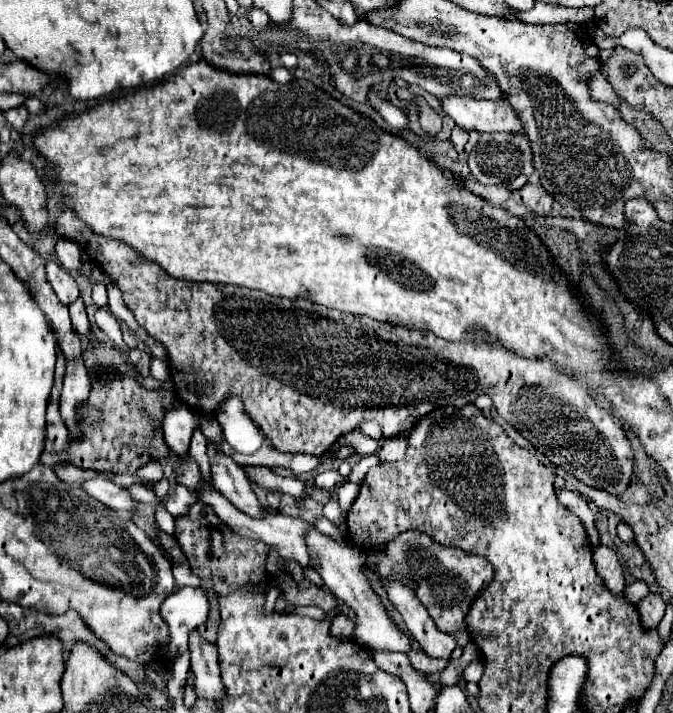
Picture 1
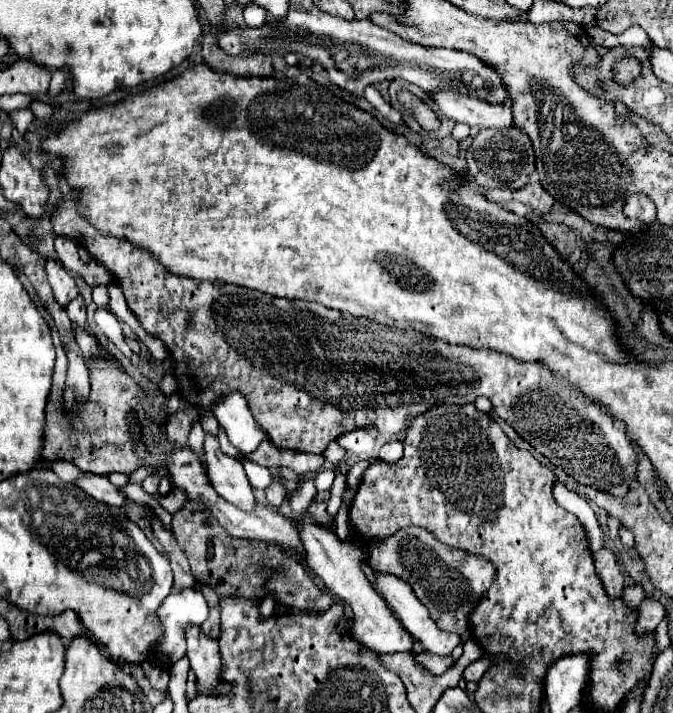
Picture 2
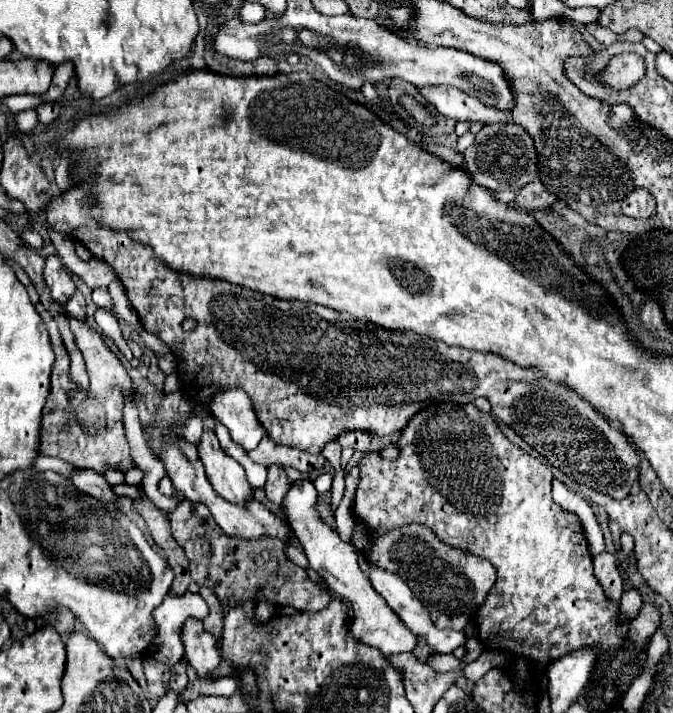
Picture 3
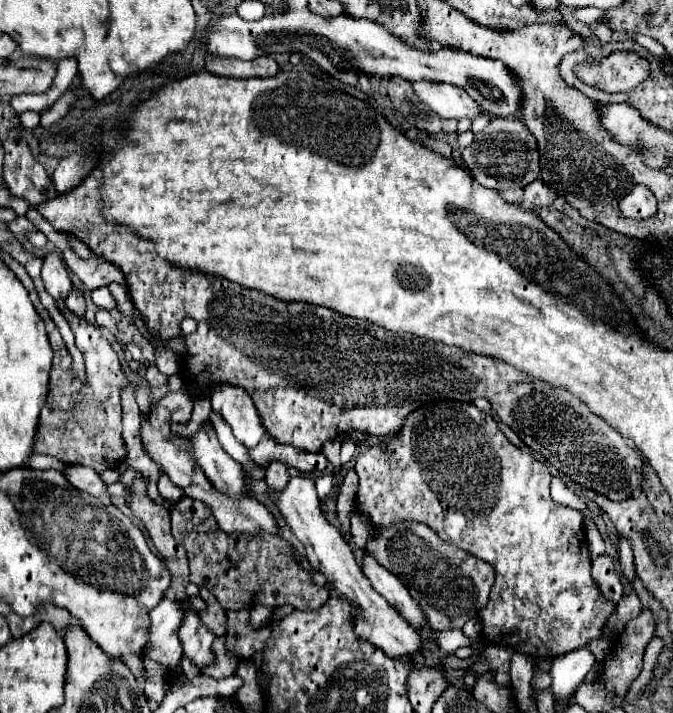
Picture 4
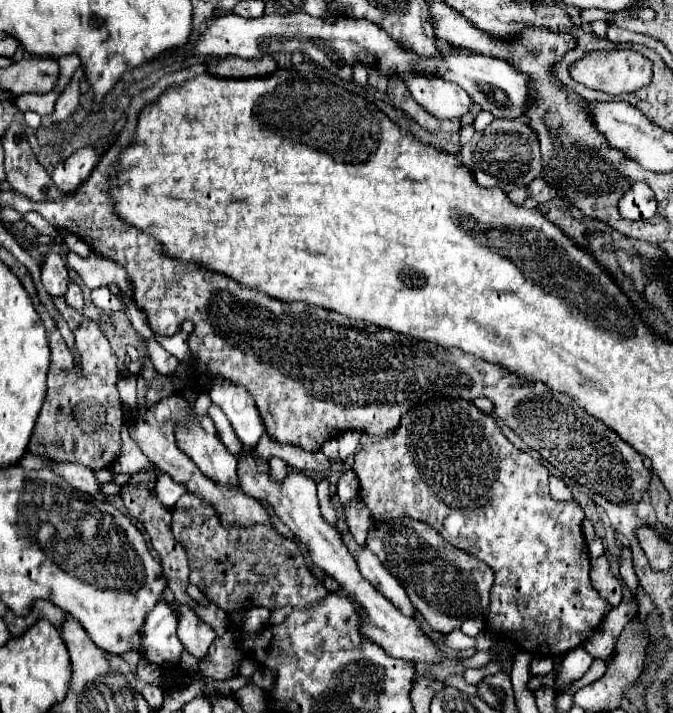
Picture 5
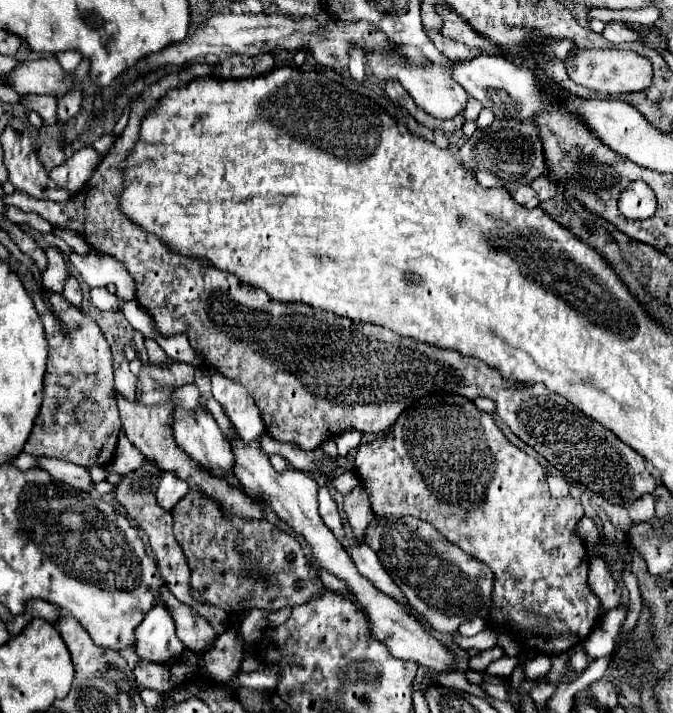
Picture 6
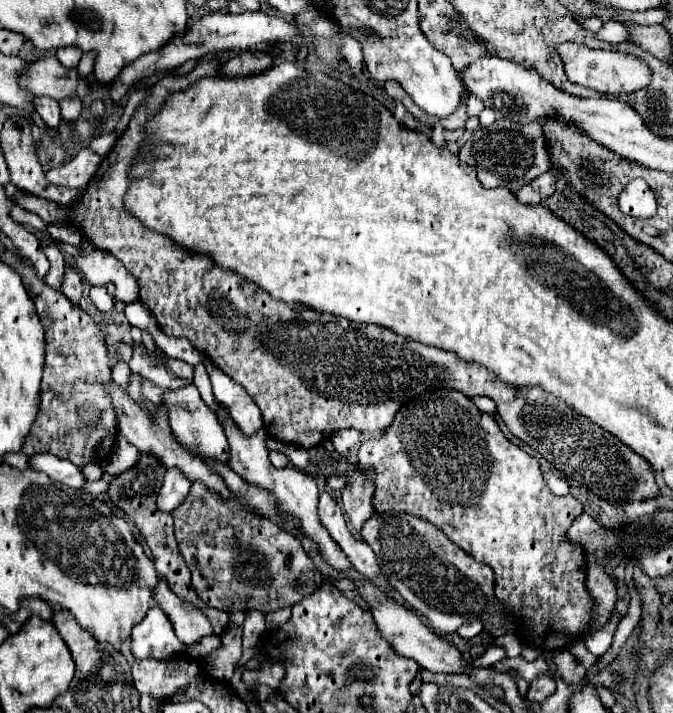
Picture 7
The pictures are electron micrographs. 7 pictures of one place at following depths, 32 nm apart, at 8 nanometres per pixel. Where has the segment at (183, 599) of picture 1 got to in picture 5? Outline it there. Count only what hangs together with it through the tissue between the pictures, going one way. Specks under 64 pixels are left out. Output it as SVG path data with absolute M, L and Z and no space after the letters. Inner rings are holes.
M160 600L160 604L148 612L148 620L144 624L144 642L140 648L140 654L146 660L170 668L180 662L184 648L176 636L176 616L178 610L168 600Z

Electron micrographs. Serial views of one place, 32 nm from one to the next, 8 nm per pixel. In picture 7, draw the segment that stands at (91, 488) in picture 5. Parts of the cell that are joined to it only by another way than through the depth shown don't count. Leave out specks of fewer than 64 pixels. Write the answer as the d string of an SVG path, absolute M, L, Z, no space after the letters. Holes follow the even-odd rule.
M36 454L30 460L30 468L46 472L54 482L66 484L70 488L84 488L84 484L86 484L86 476L84 476L82 468L78 468L76 464L72 464L68 460L60 460L56 456Z

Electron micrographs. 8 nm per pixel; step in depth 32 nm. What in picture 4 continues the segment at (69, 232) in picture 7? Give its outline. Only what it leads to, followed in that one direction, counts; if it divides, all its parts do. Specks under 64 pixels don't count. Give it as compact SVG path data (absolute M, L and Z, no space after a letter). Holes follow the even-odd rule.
M68 234L68 241L70 242L70 246L76 252L76 254L82 259L88 259L92 252L91 250L78 238L74 238L74 236L70 236Z

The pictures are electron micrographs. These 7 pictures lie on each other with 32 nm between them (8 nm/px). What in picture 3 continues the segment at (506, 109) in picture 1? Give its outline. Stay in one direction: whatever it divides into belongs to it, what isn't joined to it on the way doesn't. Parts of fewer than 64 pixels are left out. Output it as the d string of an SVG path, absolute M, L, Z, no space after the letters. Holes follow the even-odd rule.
M420 88L420 92L426 102L436 108L438 114L458 122L482 122L484 126L488 126L496 122L506 124L510 120L510 112L486 106L480 100L460 92L458 88Z

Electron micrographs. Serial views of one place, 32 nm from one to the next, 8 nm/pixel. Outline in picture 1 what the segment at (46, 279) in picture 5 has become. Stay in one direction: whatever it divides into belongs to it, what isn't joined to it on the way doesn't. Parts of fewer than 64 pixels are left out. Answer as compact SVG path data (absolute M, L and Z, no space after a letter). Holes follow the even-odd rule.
M48 260L46 262L46 276L48 276L48 282L52 284L54 292L58 294L58 300L66 306L72 304L72 300L76 300L80 294L78 294L78 284L74 282L74 278L56 262Z

